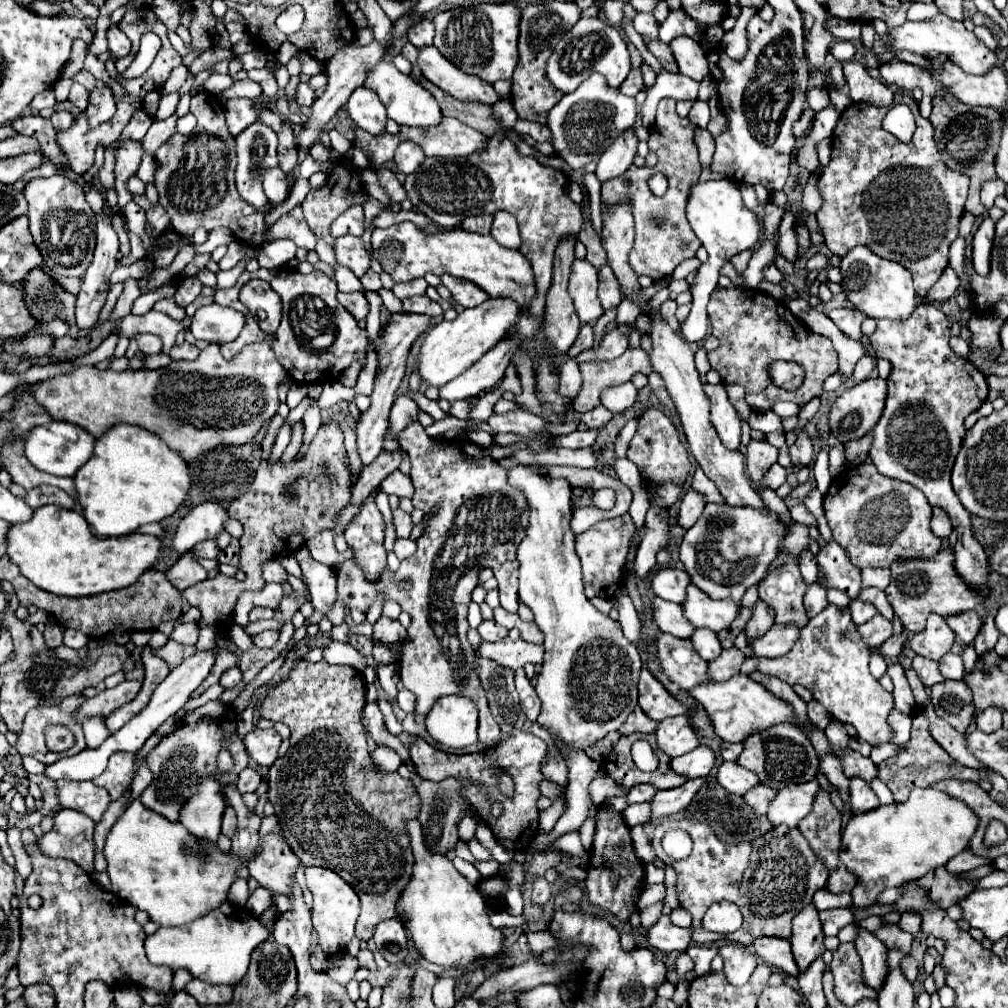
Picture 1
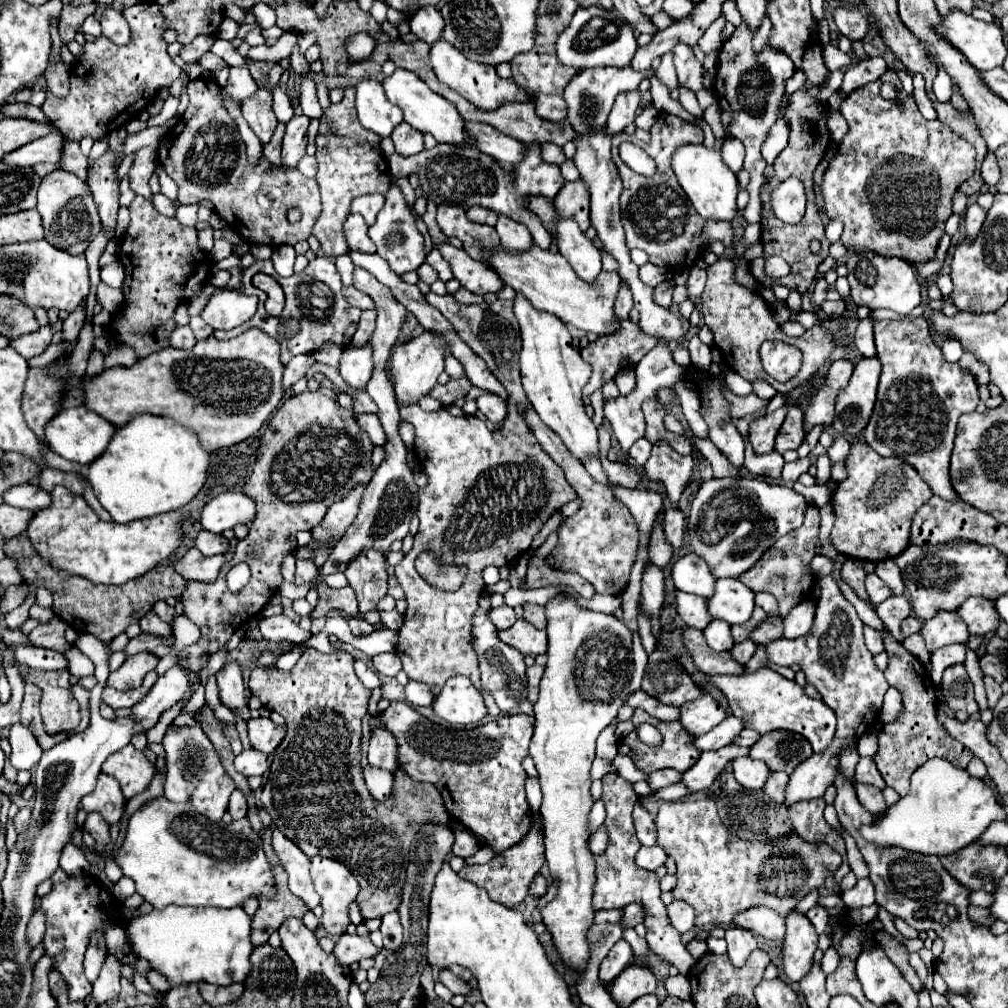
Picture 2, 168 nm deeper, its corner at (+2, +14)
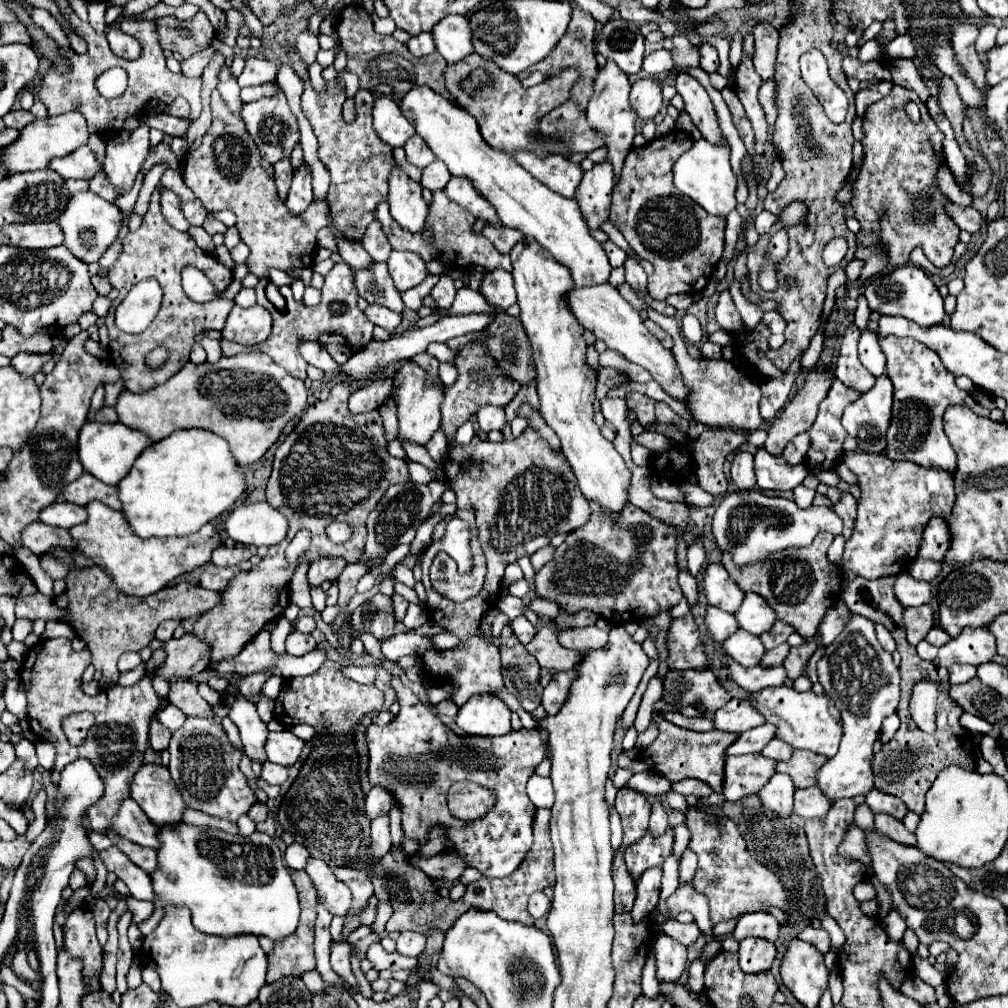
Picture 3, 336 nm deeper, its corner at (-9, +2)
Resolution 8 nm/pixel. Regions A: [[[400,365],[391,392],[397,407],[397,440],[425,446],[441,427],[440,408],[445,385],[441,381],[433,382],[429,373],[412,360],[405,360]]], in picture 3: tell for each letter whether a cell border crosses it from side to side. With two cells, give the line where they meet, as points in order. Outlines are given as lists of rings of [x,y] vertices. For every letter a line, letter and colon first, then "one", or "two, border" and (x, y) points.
A: one

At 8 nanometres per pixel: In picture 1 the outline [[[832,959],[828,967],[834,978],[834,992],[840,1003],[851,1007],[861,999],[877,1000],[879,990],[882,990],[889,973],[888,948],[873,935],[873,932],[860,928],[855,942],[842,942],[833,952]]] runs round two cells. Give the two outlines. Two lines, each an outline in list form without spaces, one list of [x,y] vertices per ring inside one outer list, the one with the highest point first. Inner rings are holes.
[[[865,928],[859,929],[854,944],[862,961],[862,983],[879,994],[889,973],[888,948]]]
[[[842,942],[833,952],[832,959],[828,967],[834,978],[834,992],[840,1003],[851,1007],[861,999],[877,1000],[876,991],[862,983],[862,961],[854,942]]]

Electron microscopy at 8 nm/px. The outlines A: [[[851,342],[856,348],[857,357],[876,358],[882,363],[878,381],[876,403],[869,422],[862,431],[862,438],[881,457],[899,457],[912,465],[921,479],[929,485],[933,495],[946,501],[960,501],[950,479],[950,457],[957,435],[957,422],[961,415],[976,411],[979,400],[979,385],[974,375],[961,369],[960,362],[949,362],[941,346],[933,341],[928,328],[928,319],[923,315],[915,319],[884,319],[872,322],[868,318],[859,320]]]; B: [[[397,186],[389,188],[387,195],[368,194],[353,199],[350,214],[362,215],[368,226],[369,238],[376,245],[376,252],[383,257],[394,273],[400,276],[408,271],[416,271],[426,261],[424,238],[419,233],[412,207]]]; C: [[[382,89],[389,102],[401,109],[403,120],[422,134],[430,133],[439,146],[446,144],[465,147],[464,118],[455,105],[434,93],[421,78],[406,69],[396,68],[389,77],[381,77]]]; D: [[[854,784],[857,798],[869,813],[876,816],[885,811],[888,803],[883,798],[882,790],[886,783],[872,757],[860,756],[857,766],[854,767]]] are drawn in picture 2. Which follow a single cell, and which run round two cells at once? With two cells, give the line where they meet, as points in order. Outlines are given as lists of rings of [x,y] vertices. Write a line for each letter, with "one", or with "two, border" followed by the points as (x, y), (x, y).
A: two, border (874, 322), (873, 340), (876, 357)
B: two, border (384, 196), (382, 206), (373, 223), (368, 226)
C: one
D: two, border (854, 782), (859, 780), (882, 789)

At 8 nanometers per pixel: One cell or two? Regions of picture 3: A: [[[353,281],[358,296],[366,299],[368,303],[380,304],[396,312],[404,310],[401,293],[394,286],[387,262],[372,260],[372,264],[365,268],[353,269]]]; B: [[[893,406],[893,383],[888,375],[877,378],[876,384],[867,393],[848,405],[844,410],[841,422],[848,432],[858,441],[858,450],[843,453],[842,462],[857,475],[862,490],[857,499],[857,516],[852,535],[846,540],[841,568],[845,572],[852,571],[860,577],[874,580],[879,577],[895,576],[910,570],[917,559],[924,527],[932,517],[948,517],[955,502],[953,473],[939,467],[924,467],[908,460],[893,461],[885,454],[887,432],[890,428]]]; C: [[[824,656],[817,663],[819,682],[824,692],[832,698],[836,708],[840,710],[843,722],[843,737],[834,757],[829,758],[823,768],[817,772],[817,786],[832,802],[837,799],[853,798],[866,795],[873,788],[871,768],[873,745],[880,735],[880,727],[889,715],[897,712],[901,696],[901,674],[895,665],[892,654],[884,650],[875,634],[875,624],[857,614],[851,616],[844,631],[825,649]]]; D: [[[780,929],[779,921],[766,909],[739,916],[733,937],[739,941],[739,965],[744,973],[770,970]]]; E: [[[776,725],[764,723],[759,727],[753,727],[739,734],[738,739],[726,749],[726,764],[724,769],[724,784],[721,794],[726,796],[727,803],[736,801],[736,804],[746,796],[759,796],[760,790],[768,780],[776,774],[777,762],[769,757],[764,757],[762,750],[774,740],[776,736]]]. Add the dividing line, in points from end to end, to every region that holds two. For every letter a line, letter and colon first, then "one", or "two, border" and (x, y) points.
A: one
B: two, border (858, 450), (873, 454), (884, 454)
C: one
D: two, border (739, 941), (747, 936), (754, 936), (774, 942)
E: two, border (760, 753), (751, 752), (727, 756)

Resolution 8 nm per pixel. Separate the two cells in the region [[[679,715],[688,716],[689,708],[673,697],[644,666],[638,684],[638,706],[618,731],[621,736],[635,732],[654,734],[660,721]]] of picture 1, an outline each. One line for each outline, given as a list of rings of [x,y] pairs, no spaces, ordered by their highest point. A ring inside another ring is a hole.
[[[645,666],[638,684],[638,706],[650,719],[658,722],[666,717],[689,715],[689,708],[673,697]]]
[[[636,706],[634,711],[627,717],[623,725],[619,727],[619,733],[621,736],[630,735],[630,733],[643,733],[643,734],[654,734],[656,728],[658,728],[659,722],[650,719],[649,716],[643,712],[641,707]]]

